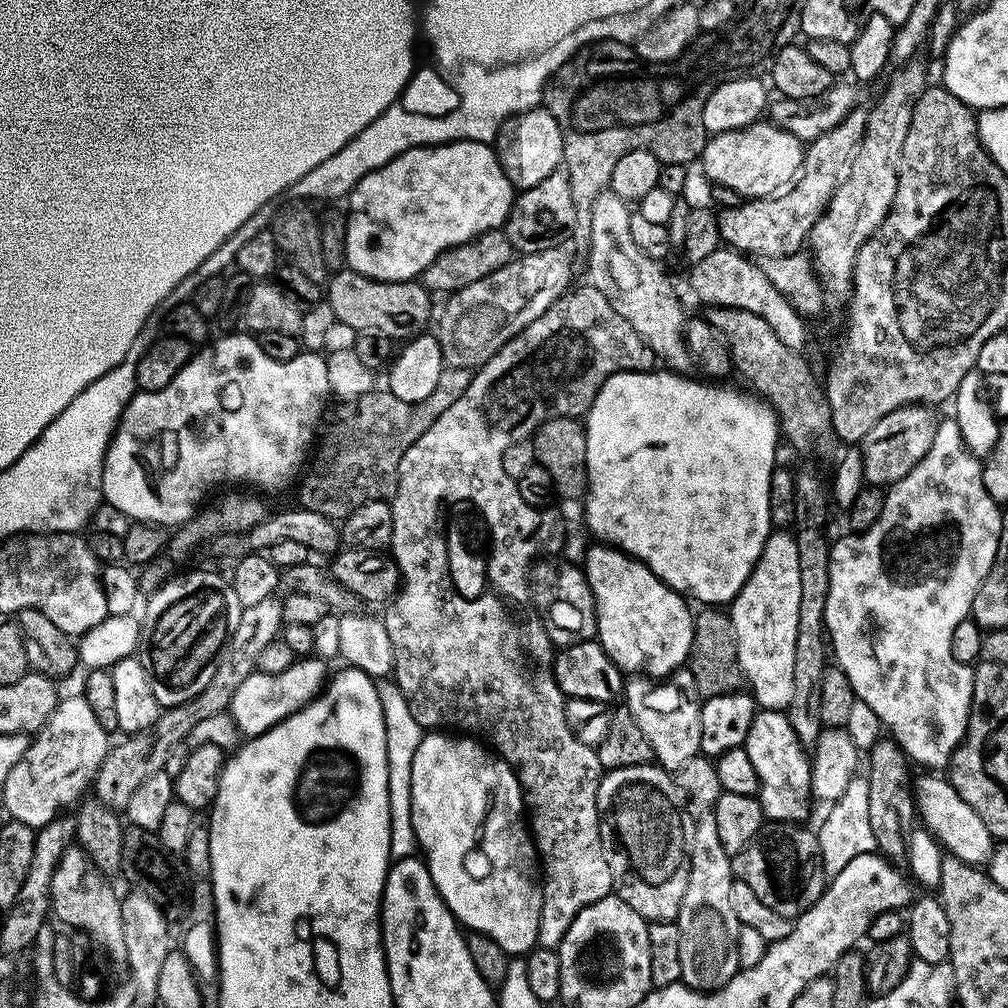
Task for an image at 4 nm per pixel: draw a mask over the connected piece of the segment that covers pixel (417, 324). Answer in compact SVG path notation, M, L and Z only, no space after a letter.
M347 266L329 275L326 281L326 299L330 310L334 310L337 321L352 326L357 334L384 336L393 342L423 333L432 316L433 297L423 283L416 280L386 282L366 278Z

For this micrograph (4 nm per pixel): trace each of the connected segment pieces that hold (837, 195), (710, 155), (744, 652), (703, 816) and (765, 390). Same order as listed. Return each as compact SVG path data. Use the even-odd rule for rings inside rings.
M913 58L903 65L904 68L901 72L896 72L893 74L892 78L888 82L888 89L885 90L884 94L881 96L880 101L877 102L873 108L869 107L867 109L868 121L866 122L866 130L864 131L864 137L862 142L857 146L856 153L852 155L852 159L840 181L837 184L834 194L830 198L830 202L826 206L826 210L818 218L818 222L813 226L812 233L808 235L806 241L807 247L812 247L812 252L810 251L810 264L814 269L814 275L822 289L823 295L828 296L832 300L844 300L847 301L851 297L852 290L852 275L854 274L854 266L856 265L856 259L860 253L860 247L867 242L869 238L874 235L878 230L878 226L882 226L882 222L886 218L886 214L890 209L892 209L892 203L896 200L896 194L900 191L900 178L902 175L902 165L905 163L902 158L902 146L906 146L906 134L910 134L910 118L914 118L914 106L918 102L918 98L922 98L925 88L929 87L930 80L928 80L928 68L926 65L920 61L920 58Z
M757 122L738 130L709 135L702 165L713 185L729 187L743 198L771 196L796 179L804 163L804 149L802 141L784 128L771 122Z
M773 530L769 532L768 541L762 546L762 554L758 558L758 562L754 566L750 578L746 578L742 590L738 590L738 594L734 597L730 605L730 615L732 625L734 626L734 634L736 635L738 662L744 671L744 678L751 695L755 696L757 705L764 710L787 709L790 698L794 698L794 638L798 638L798 598L802 598L802 581L798 574L798 542L791 531Z
M704 810L699 813L696 825L690 828L690 874L686 882L686 894L682 894L680 914L675 924L682 934L682 942L678 946L678 962L682 962L681 981L699 992L713 992L715 988L726 986L730 978L741 971L738 958L738 934L741 930L738 914L734 914L732 901L732 857L722 850L722 842L718 838L718 822L714 822L714 811Z
M709 307L706 319L714 330L720 333L728 352L732 355L733 369L741 372L749 380L751 391L767 400L776 411L783 439L789 440L800 452L808 452L812 447L833 443L832 411L828 405L828 394L823 383L816 381L803 351L786 346L774 329L758 314L737 308Z

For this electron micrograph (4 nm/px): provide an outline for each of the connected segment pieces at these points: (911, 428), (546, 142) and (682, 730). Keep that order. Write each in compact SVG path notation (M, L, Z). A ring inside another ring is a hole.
M907 404L905 408L894 410L882 418L882 422L874 422L874 426L864 435L862 441L864 477L872 486L891 486L897 484L930 450L930 442L934 442L934 434L938 423L932 417L933 409L926 404Z
M543 106L530 108L527 112L521 112L520 115L512 117L496 136L494 147L506 178L510 178L512 187L516 190L538 186L538 182L542 182L546 174L550 174L564 163L562 130L554 114L550 114Z
M632 678L626 684L626 707L638 722L646 742L650 742L655 763L665 770L675 770L690 762L700 752L702 718L700 717L701 697L691 679L676 681L668 678L653 683L648 678ZM656 684L656 685L652 685Z

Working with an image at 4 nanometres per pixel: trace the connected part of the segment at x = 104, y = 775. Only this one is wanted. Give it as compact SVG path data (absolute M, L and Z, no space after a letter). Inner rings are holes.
M276 596L265 598L254 606L241 608L238 626L234 626L228 635L228 641L224 643L224 649L216 660L214 674L210 682L206 682L206 690L178 706L163 709L152 728L125 735L121 744L113 743L102 766L96 771L95 799L117 810L127 809L134 790L138 790L138 786L142 786L150 774L164 771L168 751L172 746L184 742L186 734L190 734L190 730L196 723L202 722L202 718L229 711L234 690L238 690L238 686L242 686L242 682L246 682L246 678L250 678L250 674L256 671L258 654L262 654L264 647L281 635L283 624L282 606Z

